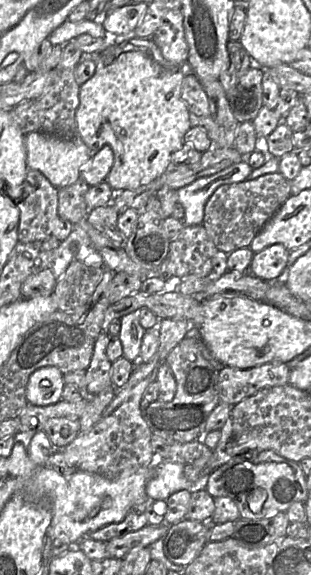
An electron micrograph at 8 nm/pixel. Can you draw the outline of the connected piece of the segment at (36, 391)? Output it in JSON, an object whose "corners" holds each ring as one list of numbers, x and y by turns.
{"corners":[[54,366,37,369,28,380,27,402,35,406,47,406,62,400,65,386,64,374]]}

